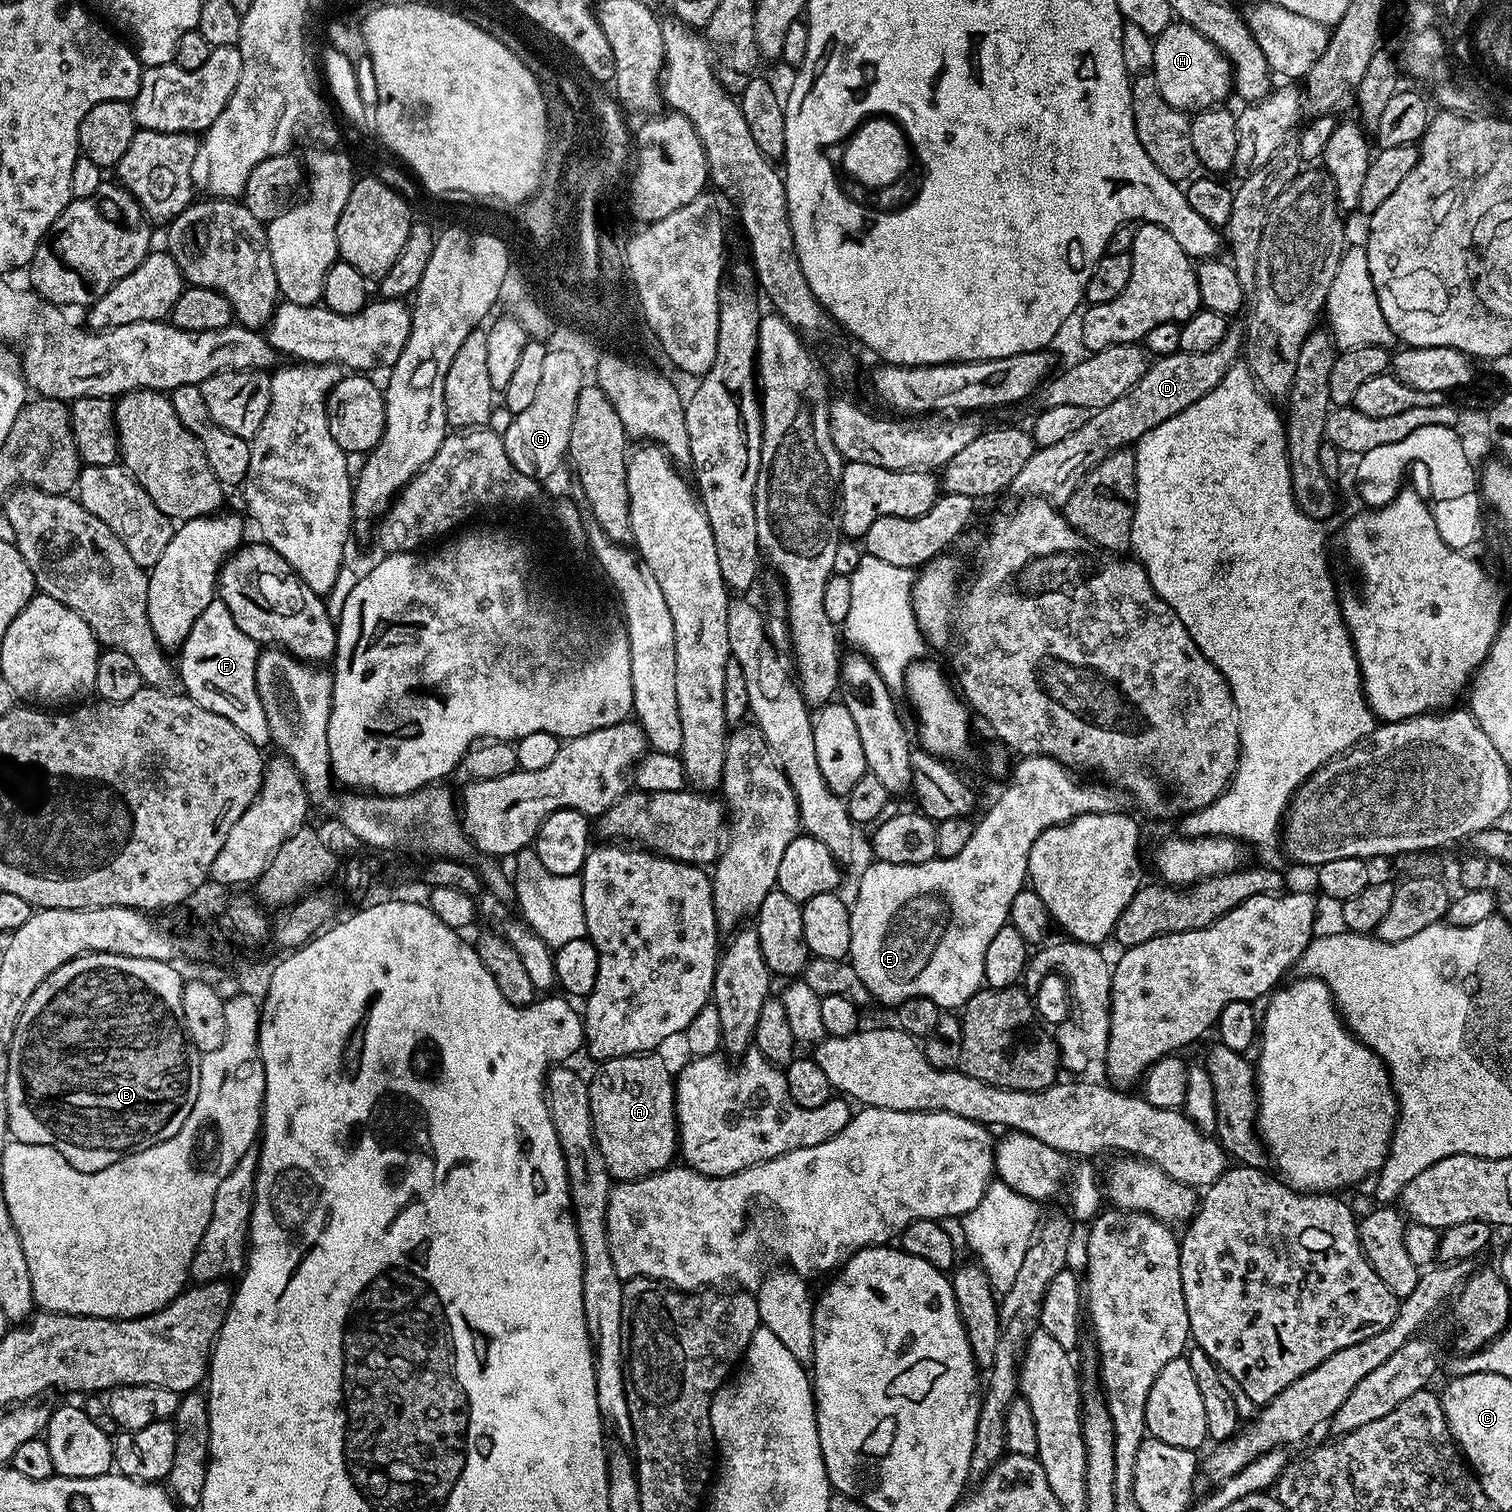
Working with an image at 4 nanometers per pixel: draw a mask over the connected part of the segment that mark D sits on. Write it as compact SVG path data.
M1232 326L1222 342L1214 346L1214 350L1202 350L1202 354L1179 351L1153 359L1146 374L1142 374L1136 385L1122 394L1122 398L1110 402L1110 406L1095 409L1087 422L1074 430L1074 434L1062 438L1062 442L1037 448L1030 462L1018 470L1018 478L1014 478L1011 491L1024 492L1020 494L1043 498L1050 504L1063 506L1087 472L1102 462L1102 458L1117 448L1135 445L1151 428L1166 422L1166 418L1174 418L1174 414L1182 414L1186 406L1194 406L1198 398L1210 394L1210 390L1214 390L1214 386L1218 386L1218 382L1226 376L1226 370L1230 370L1241 359L1245 339L1245 333Z

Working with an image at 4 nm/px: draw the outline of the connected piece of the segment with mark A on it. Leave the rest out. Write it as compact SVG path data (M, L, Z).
M637 1054L634 1056L619 1056L613 1060L603 1061L599 1065L600 1068L596 1072L593 1080L587 1081L588 1093L590 1094L590 1114L592 1115L592 1125L594 1126L594 1134L596 1135L596 1145L602 1154L602 1158L608 1167L608 1175L613 1181L621 1180L641 1180L644 1176L653 1176L655 1172L662 1171L663 1168L669 1167L673 1163L672 1159L678 1156L678 1133L676 1131L676 1082L674 1072L668 1069L668 1064L662 1057L656 1056L660 1054Z

